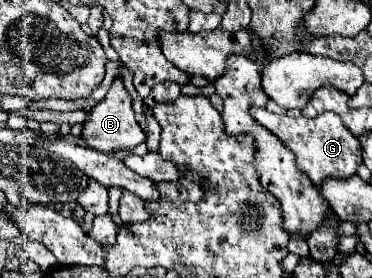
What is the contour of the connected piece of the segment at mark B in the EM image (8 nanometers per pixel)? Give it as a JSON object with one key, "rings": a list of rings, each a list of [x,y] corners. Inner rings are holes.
{"rings":[[[115,79],[113,85],[111,85],[111,89],[107,91],[107,95],[103,97],[103,101],[89,111],[87,121],[83,125],[81,139],[89,147],[99,149],[103,153],[121,151],[121,149],[127,149],[127,147],[133,149],[133,147],[137,147],[137,145],[141,145],[145,141],[145,133],[143,133],[143,129],[139,127],[139,123],[135,119],[135,111],[133,111],[133,105],[131,105],[131,97],[129,97],[127,89],[123,87],[123,81],[121,79]]]}

